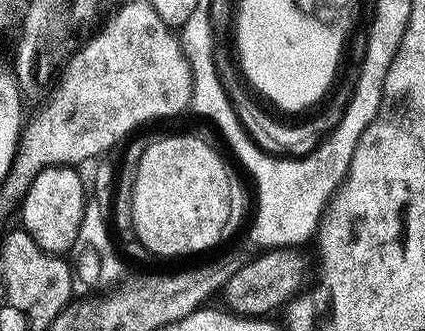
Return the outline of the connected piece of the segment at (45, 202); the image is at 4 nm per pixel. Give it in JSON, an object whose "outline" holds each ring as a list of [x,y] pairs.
{"outline":[[[75,166],[47,167],[34,177],[23,203],[18,208],[23,230],[43,250],[51,255],[63,256],[71,252],[82,225],[82,217],[86,200],[86,185],[80,180]]]}

